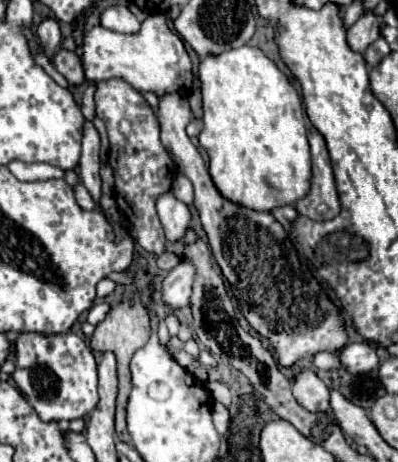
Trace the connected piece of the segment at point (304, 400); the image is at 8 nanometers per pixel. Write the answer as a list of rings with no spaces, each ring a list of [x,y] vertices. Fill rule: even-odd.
[[[301,369],[293,377],[291,387],[293,387],[293,395],[301,407],[305,407],[309,411],[327,411],[329,409],[329,389],[311,369]]]

